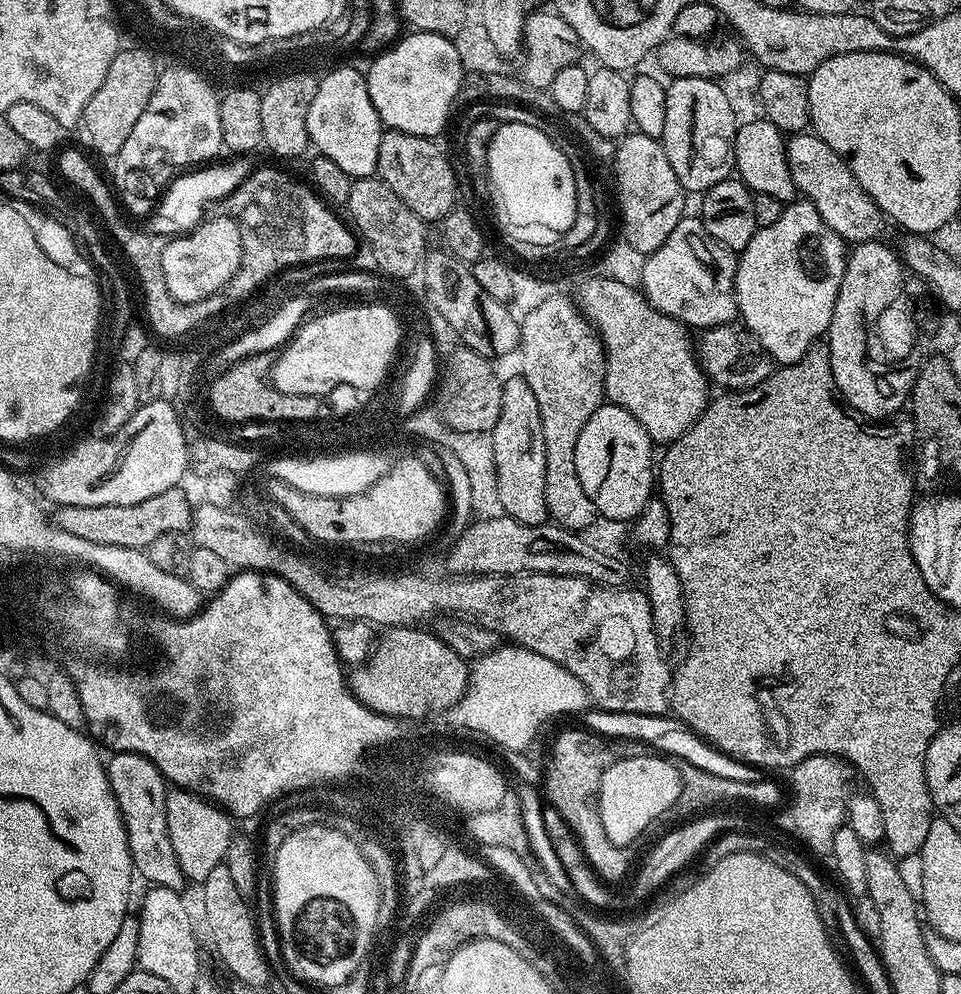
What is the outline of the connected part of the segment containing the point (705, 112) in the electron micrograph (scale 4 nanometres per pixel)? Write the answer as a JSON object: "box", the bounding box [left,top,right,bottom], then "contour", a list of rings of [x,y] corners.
{"box":[662,78,738,194],"contour":[[[678,78],[667,85],[662,143],[670,166],[674,166],[674,174],[678,174],[678,182],[688,194],[703,194],[734,172],[731,141],[736,136],[738,119],[731,98],[720,86],[706,78]]]}

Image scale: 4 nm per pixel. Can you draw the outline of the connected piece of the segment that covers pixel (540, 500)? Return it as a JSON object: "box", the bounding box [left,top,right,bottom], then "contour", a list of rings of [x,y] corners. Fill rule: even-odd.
{"box":[490,374,549,526],"contour":[[[513,374],[502,383],[502,414],[491,428],[490,445],[493,462],[498,474],[498,495],[505,516],[514,518],[526,526],[549,523],[546,506],[546,446],[542,438],[542,418],[534,390],[523,376]]]}

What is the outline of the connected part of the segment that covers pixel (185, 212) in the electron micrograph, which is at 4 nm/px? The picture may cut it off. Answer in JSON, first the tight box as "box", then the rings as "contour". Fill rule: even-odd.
{"box":[145,154,256,238],"contour":[[[238,154],[230,159],[231,162],[220,160],[177,175],[166,186],[152,214],[145,219],[145,231],[170,238],[174,235],[185,235],[195,229],[205,217],[204,210],[210,204],[227,199],[255,171],[256,164],[249,155]]]}

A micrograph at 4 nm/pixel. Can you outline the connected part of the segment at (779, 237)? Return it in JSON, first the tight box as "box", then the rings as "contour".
{"box":[736,198,846,365],"contour":[[[797,198],[784,204],[782,214],[770,226],[757,228],[754,238],[736,261],[736,306],[743,327],[747,328],[777,365],[798,362],[811,344],[827,333],[834,314],[834,302],[846,270],[846,242],[826,222],[808,200]]]}

